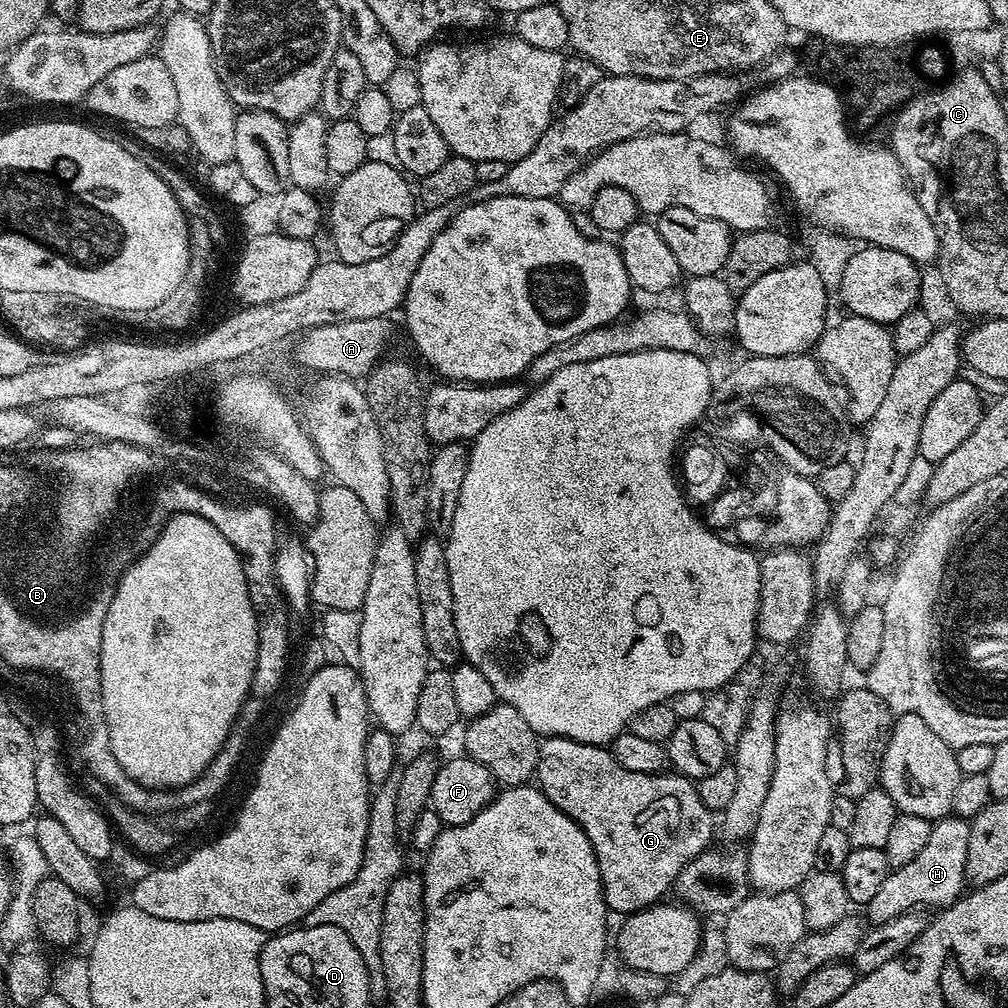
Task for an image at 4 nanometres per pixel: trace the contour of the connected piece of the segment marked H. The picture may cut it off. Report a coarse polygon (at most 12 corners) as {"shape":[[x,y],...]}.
{"shape":[[947,815],[889,872],[867,919],[943,910],[966,892],[970,823]]}

